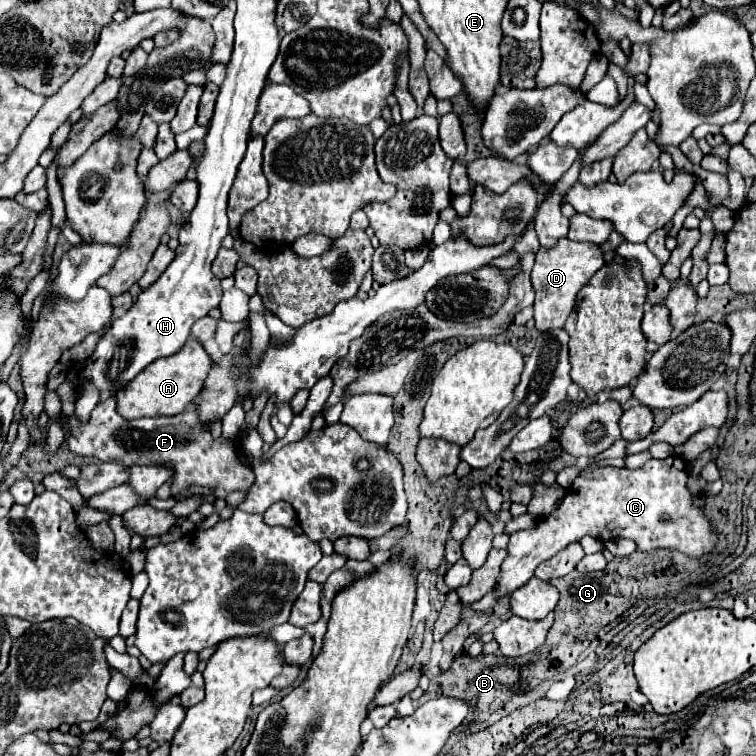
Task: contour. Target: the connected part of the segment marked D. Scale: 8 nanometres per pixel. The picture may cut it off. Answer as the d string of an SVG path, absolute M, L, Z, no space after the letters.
M559 239L551 249L541 247L535 257L535 267L531 271L531 283L535 289L535 303L533 303L533 319L535 329L545 333L551 329L561 329L575 307L577 291L597 269L605 265L603 251L593 243L577 243L569 239Z

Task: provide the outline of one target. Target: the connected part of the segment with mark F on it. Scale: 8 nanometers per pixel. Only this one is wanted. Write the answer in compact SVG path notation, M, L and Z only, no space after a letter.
M107 397L105 401L97 403L85 425L79 425L75 413L71 417L61 415L59 423L61 429L69 433L67 439L69 449L77 455L93 455L99 461L113 461L125 467L153 465L153 463L173 465L175 469L171 485L173 495L179 495L189 485L201 485L205 489L215 491L217 497L225 497L235 489L249 491L249 487L255 481L253 469L239 463L237 445L223 441L223 437L215 441L211 437L211 431L205 433L205 429L197 425L197 413L193 413L193 407L187 407L183 413L173 417L127 421L115 411L115 397Z

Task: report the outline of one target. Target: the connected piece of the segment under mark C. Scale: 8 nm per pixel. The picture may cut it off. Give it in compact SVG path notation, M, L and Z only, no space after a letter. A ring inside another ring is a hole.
M673 455L661 461L649 459L635 471L609 465L581 471L553 513L541 517L533 529L517 531L511 535L507 545L507 559L503 561L495 583L495 597L501 599L525 585L541 561L553 557L565 549L565 545L579 541L585 535L597 537L601 541L627 537L637 543L639 551L669 547L689 557L707 555L715 547L717 535L711 531L711 523L707 521L703 509L691 503L693 495L687 491L685 483L685 461ZM663 513L671 517L669 523L661 521Z

